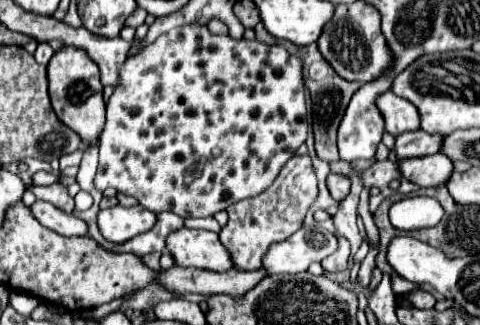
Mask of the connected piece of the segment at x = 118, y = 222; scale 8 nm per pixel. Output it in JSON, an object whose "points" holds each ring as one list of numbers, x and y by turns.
{"points":[[135,205,135,207,111,207,101,209,97,213,97,227,101,235,111,243,123,243,133,235,141,235,149,231,155,223,155,213,149,209]]}

